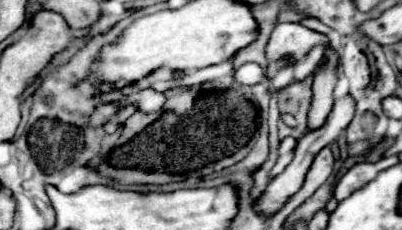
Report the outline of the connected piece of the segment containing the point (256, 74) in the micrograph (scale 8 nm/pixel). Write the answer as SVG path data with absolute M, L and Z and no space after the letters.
M245 63L245 65L237 71L235 79L237 79L241 85L253 85L253 83L259 83L259 81L263 79L263 71L261 71L261 67L259 67L257 63Z

